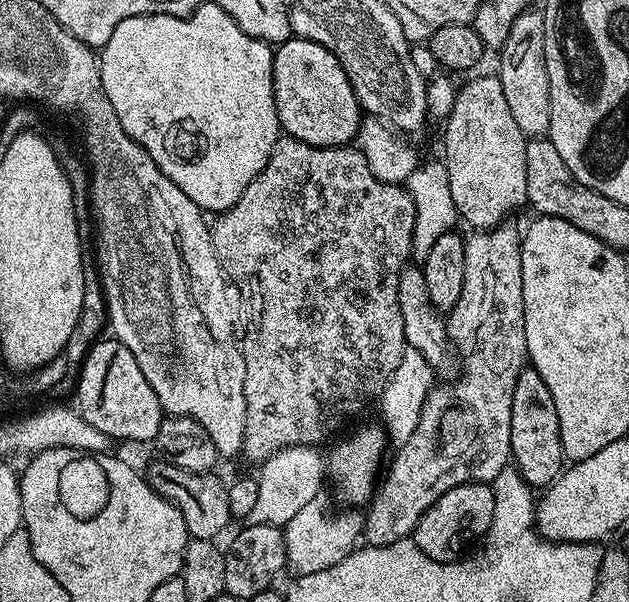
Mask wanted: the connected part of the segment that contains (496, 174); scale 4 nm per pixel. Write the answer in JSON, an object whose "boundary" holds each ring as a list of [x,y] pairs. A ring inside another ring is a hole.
{"boundary":[[[492,73],[492,75],[480,75],[477,79],[469,81],[465,87],[461,86],[456,93],[456,100],[454,101],[454,109],[450,112],[444,127],[444,155],[442,155],[442,162],[449,171],[449,185],[450,194],[454,199],[457,213],[461,220],[469,223],[469,228],[472,229],[491,229],[505,218],[507,211],[516,211],[521,206],[522,208],[528,202],[528,194],[526,193],[526,145],[528,139],[522,133],[522,129],[518,129],[518,124],[514,122],[514,117],[510,114],[510,105],[506,105],[506,93],[502,93],[502,81],[499,74]]]}

